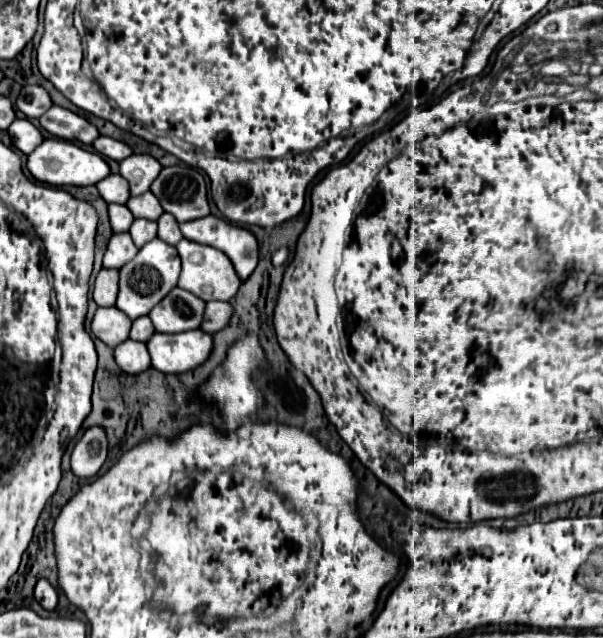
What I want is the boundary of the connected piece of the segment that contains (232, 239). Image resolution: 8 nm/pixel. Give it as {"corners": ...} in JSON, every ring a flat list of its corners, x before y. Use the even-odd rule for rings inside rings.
{"corners":[[208,215,202,219,182,223,180,231,186,239,192,239,196,243,204,243,204,245,224,251,230,257,242,281,248,279,258,265,256,237,242,227,234,227,226,223,224,219],[250,253,252,253,252,259,250,259]]}

